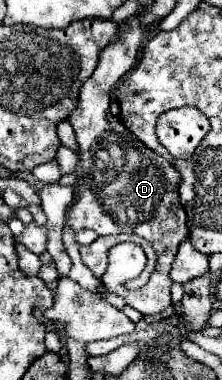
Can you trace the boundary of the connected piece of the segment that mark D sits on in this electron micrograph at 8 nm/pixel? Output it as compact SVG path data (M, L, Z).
M137 17L121 23L121 37L117 43L107 45L99 55L99 65L95 73L85 81L79 93L79 105L69 117L79 143L79 161L75 173L79 181L75 183L79 191L77 203L69 209L67 223L73 231L93 229L97 235L139 235L149 241L157 253L157 265L145 287L137 291L123 291L121 297L127 305L143 315L155 315L171 307L171 283L169 271L181 241L189 235L187 215L179 203L179 171L161 155L145 147L135 139L129 129L115 119L109 111L111 91L115 83L137 63L137 53L143 41L143 27Z

